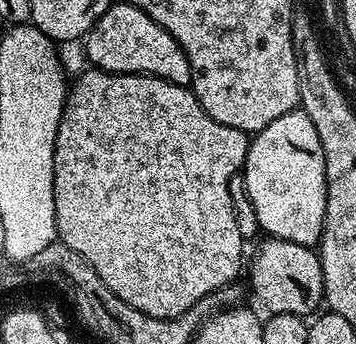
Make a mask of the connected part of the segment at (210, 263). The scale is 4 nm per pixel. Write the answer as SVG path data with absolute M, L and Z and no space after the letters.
M88 68L77 82L71 83L68 100L64 103L62 120L58 124L58 136L54 148L54 212L56 213L56 237L66 248L78 252L92 265L92 270L126 304L138 308L151 318L179 318L198 300L215 290L235 283L240 274L240 261L244 258L244 234L236 219L236 206L232 203L232 177L241 173L250 145L249 135L238 128L218 124L202 108L200 101L187 86L167 82L152 74L112 74L108 70Z

